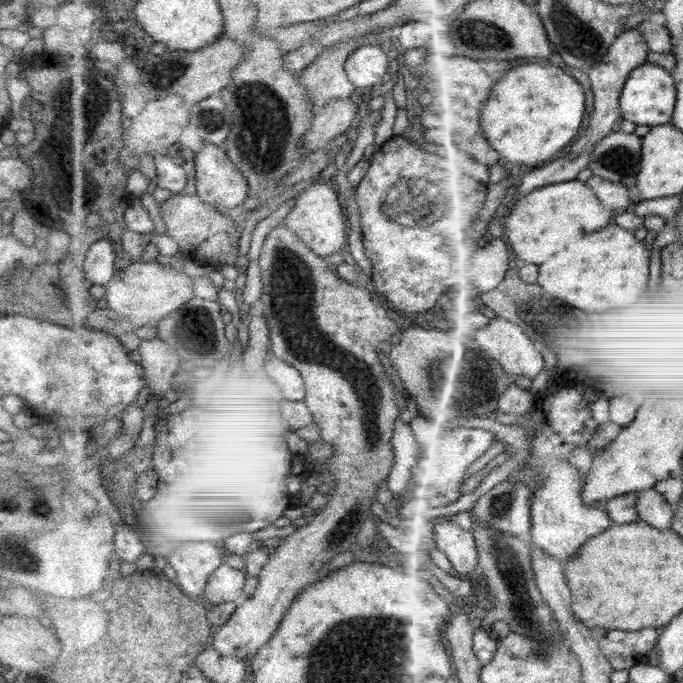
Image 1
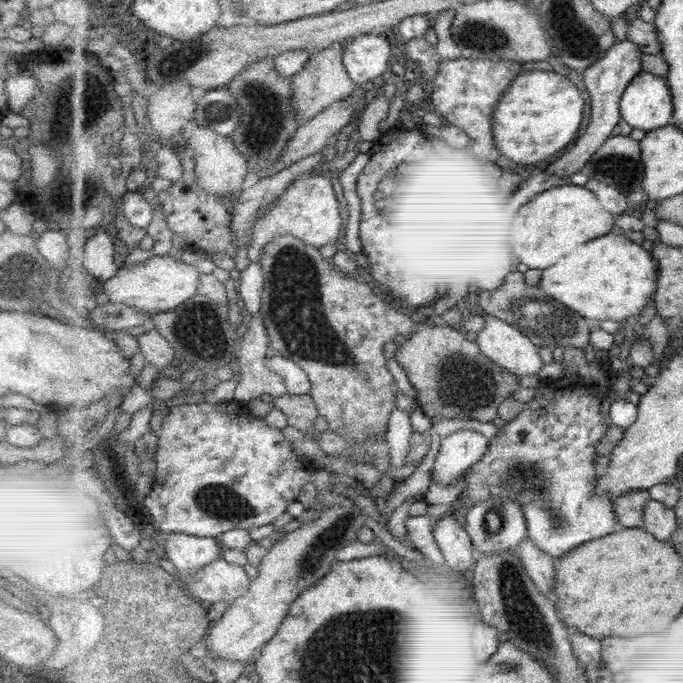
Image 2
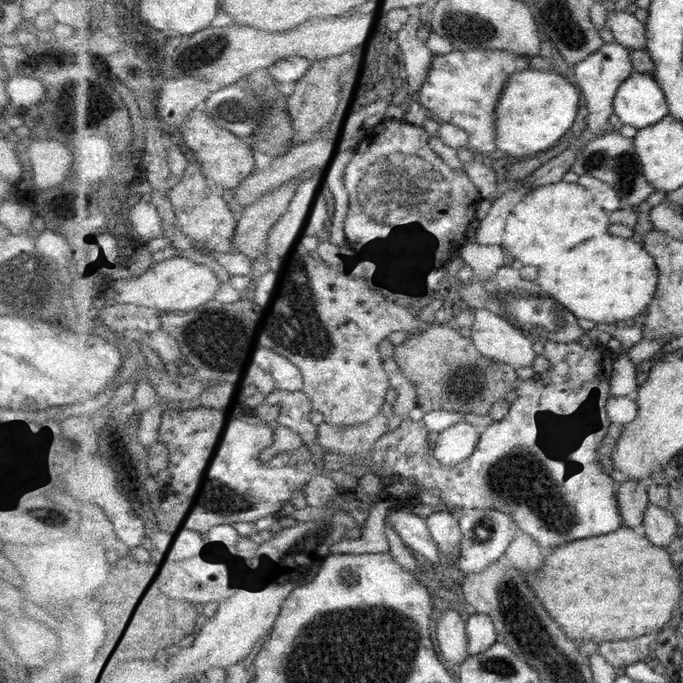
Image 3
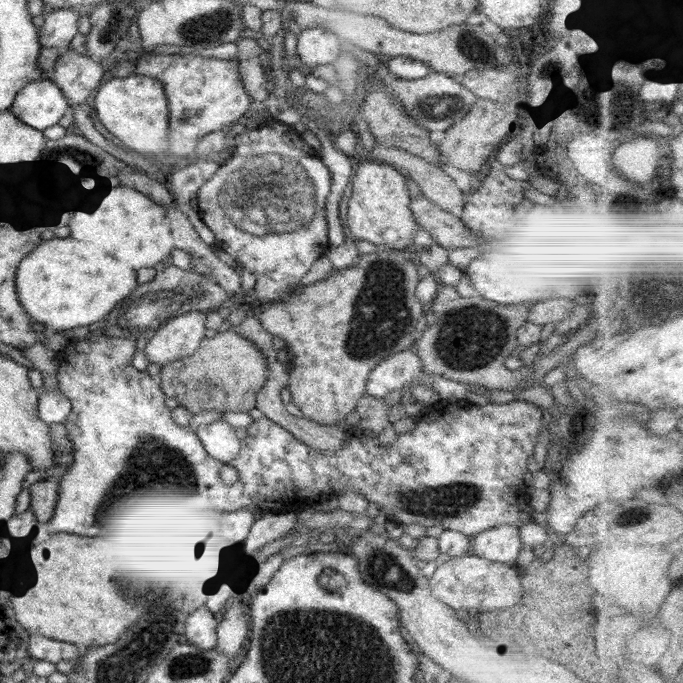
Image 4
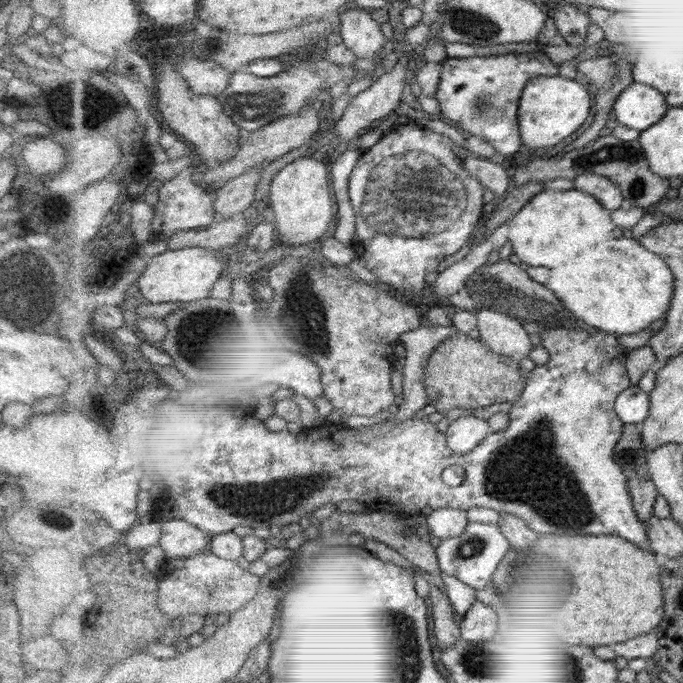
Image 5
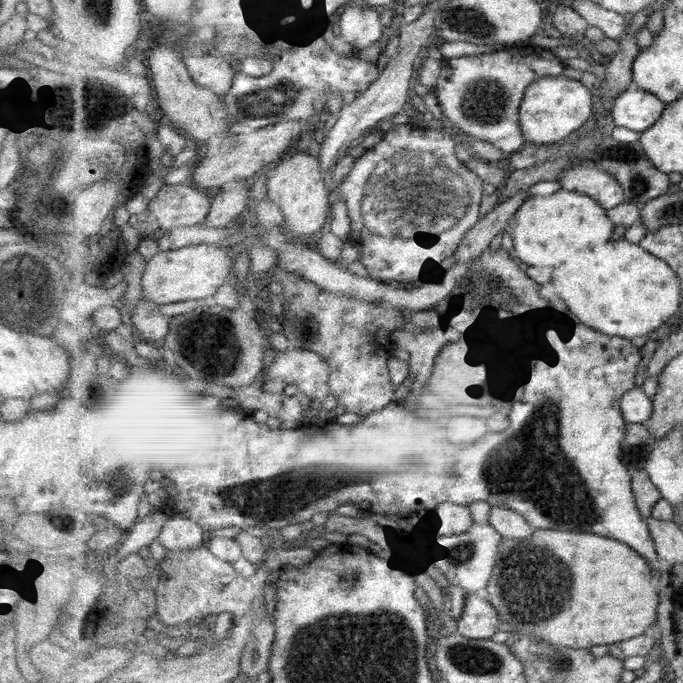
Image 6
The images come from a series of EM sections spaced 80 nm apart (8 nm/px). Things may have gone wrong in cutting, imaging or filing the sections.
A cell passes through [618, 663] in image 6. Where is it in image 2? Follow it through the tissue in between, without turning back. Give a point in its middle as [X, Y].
[505, 594]

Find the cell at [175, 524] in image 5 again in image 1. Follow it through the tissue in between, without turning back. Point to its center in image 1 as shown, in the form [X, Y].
[195, 561]

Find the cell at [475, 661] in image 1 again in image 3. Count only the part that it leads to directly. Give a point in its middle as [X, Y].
[451, 628]

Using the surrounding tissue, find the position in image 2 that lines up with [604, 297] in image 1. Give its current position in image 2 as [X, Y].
[604, 302]

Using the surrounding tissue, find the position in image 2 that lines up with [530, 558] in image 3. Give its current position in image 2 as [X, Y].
[533, 559]

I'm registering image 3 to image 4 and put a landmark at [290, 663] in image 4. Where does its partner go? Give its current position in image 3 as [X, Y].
[387, 661]

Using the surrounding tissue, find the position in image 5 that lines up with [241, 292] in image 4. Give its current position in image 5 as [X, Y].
[441, 292]

